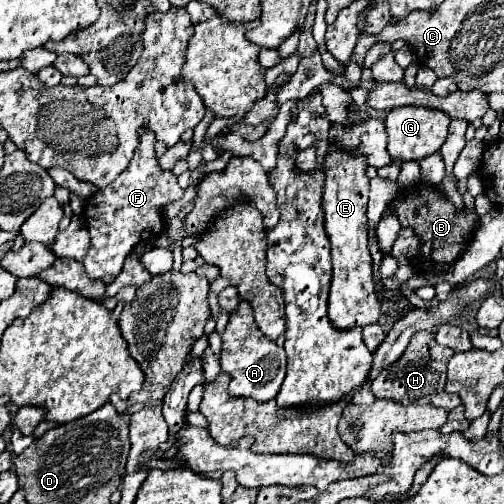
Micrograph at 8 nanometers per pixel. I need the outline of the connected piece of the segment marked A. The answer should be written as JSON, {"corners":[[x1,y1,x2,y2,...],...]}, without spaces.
{"corners":[[242,300,238,310,230,316,226,332,222,336,220,364,222,372,230,374,232,378,228,386,228,392,232,396,244,396,256,402,268,402,276,398,282,386,282,380,286,376,286,352,284,348,276,346,270,338,264,338,264,334,260,334,260,328,254,322,254,310,246,300]]}

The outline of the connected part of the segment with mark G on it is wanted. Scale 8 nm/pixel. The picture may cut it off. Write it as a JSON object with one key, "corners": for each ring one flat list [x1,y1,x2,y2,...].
{"corners":[[400,106,388,112,384,124,388,132,388,154,394,160,408,162,408,160,422,160,440,150,448,134,450,118,440,110,432,110,424,106]]}

